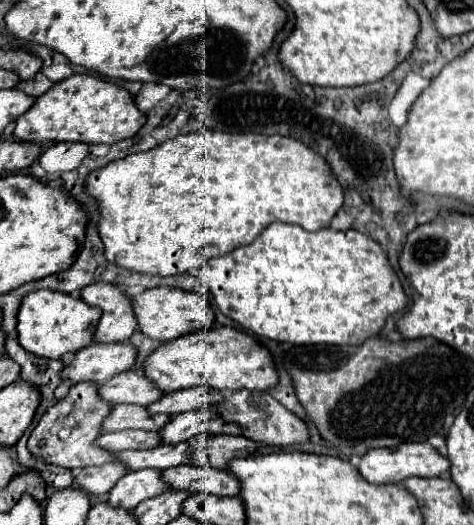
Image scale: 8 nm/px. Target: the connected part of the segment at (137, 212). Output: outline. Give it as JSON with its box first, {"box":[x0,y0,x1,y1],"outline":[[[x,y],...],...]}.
{"box":[87,129,343,275],"outline":[[[199,129],[193,131],[189,135],[179,135],[175,139],[169,139],[149,151],[143,153],[135,153],[135,155],[127,155],[119,161],[111,161],[109,165],[105,165],[103,169],[97,169],[89,175],[87,181],[87,191],[89,195],[93,195],[99,205],[101,205],[101,221],[99,221],[99,235],[105,243],[105,257],[125,269],[137,271],[137,273],[151,273],[151,275],[177,275],[177,273],[185,273],[189,269],[201,267],[205,261],[209,261],[211,257],[219,257],[225,253],[231,253],[233,249],[241,247],[241,245],[249,245],[251,241],[257,239],[257,235],[271,223],[275,221],[283,221],[283,223],[295,223],[307,231],[319,231],[319,229],[327,229],[331,219],[337,215],[337,211],[343,205],[343,189],[339,185],[339,181],[335,179],[335,175],[331,173],[331,167],[323,161],[323,157],[319,153],[315,153],[313,149],[309,149],[307,145],[303,145],[301,141],[295,141],[291,137],[283,137],[283,135],[257,135],[257,133],[223,133],[223,131],[211,131],[211,129]]]}

